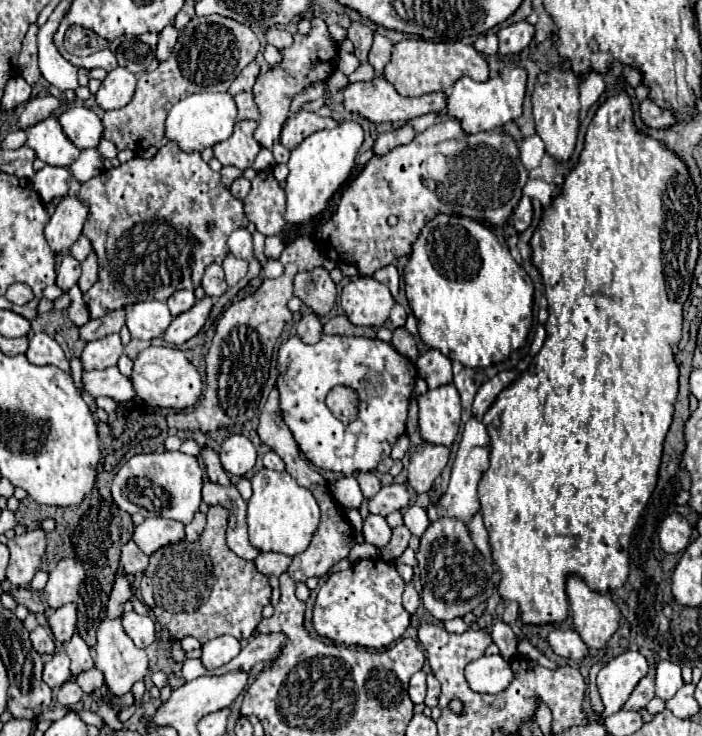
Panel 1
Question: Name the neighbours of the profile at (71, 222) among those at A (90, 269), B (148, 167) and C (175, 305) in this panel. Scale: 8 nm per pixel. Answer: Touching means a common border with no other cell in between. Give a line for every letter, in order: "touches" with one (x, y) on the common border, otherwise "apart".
A: apart
B: touches (87, 213)
C: apart

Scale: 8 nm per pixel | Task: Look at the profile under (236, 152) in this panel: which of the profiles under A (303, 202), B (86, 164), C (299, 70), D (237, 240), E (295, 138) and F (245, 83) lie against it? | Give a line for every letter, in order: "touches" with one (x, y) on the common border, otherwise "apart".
A: apart
B: apart
C: touches (253, 135)
D: apart
E: apart
F: apart

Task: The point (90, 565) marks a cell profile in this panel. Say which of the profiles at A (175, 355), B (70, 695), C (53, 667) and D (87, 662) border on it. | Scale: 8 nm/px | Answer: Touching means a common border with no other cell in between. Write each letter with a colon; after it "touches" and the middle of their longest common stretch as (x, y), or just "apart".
A: touches (149, 405)
B: apart
C: apart
D: touches (83, 639)

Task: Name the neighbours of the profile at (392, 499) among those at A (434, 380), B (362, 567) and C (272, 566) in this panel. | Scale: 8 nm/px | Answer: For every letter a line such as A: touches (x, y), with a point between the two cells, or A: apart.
A: apart
B: apart
C: apart

